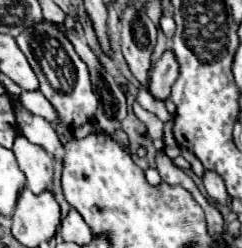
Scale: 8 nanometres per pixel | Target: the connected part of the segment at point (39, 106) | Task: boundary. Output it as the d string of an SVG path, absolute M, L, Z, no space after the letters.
M21 92L21 100L23 100L23 104L27 106L29 112L45 114L49 122L55 122L55 124L59 122L59 114L55 112L55 108L49 104L49 100L41 92Z

